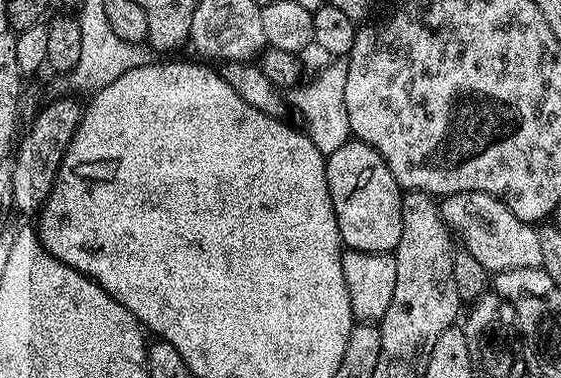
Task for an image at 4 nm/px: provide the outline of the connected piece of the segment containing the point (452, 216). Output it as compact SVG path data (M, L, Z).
M478 191L455 193L454 195L444 196L440 200L439 206L446 227L449 228L450 232L457 233L459 231L461 233L465 241L463 243L464 250L469 251L471 257L475 257L475 261L479 261L479 265L483 265L483 269L487 269L490 273L496 273L511 269L541 267L543 252L539 249L537 227L532 223L519 221L519 217L515 217L515 213L511 213L511 209L507 209L507 205L503 205L495 197Z

